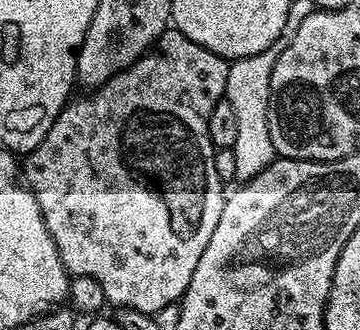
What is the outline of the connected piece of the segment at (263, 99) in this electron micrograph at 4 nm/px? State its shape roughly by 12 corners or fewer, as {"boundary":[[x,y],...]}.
{"boundary":[[289,20],[267,53],[229,72],[225,98],[237,114],[236,179],[276,157],[267,105],[271,69],[299,27]]}

